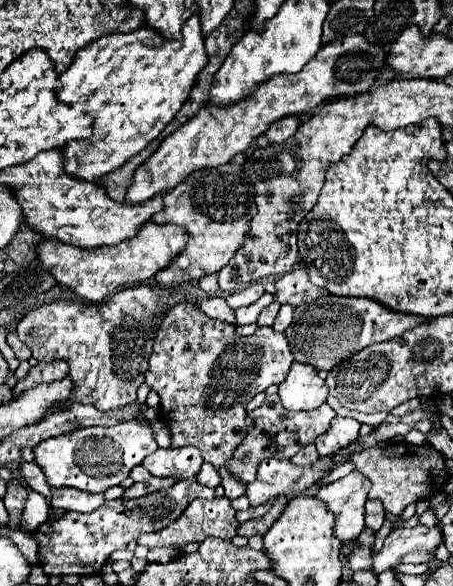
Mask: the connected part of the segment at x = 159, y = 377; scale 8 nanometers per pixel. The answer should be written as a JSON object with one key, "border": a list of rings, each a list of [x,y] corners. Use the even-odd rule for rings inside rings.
{"border":[[[181,302],[179,306],[173,306],[165,314],[165,320],[155,336],[153,354],[149,358],[149,370],[145,372],[145,382],[161,398],[157,418],[171,432],[171,448],[195,446],[201,450],[203,460],[213,464],[221,474],[221,486],[225,488],[225,496],[231,500],[245,494],[245,482],[235,480],[225,468],[225,462],[233,456],[235,448],[243,442],[247,434],[245,408],[255,394],[265,392],[265,388],[269,388],[271,384],[281,384],[287,378],[291,364],[293,354],[283,334],[277,334],[273,328],[257,328],[255,334],[241,336],[231,324],[205,318],[205,314],[201,314],[193,302]]]}

